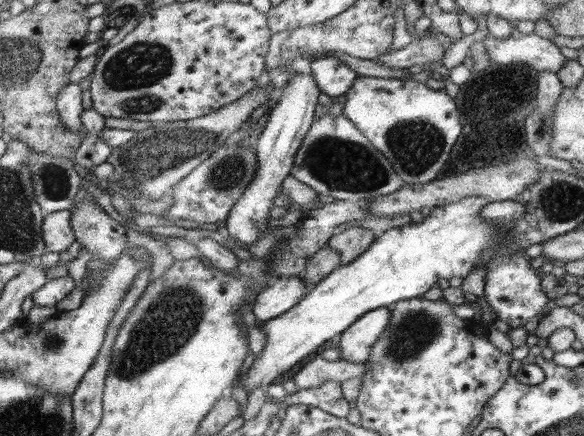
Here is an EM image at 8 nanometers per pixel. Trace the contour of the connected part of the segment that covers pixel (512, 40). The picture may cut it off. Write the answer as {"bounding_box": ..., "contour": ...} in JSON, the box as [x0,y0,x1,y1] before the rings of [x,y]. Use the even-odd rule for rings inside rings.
{"bounding_box":[482,33,567,73],"contour":[[[491,33],[483,37],[482,44],[491,59],[491,64],[525,65],[539,72],[557,73],[567,62],[558,46],[551,40],[540,38],[537,33],[512,34],[506,39],[495,38]]]}

